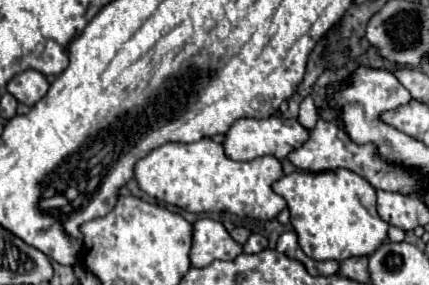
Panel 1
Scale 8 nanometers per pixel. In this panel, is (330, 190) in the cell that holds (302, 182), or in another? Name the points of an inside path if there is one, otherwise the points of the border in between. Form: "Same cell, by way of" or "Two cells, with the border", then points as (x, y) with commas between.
Same cell, by way of (303, 189), (320, 190)

